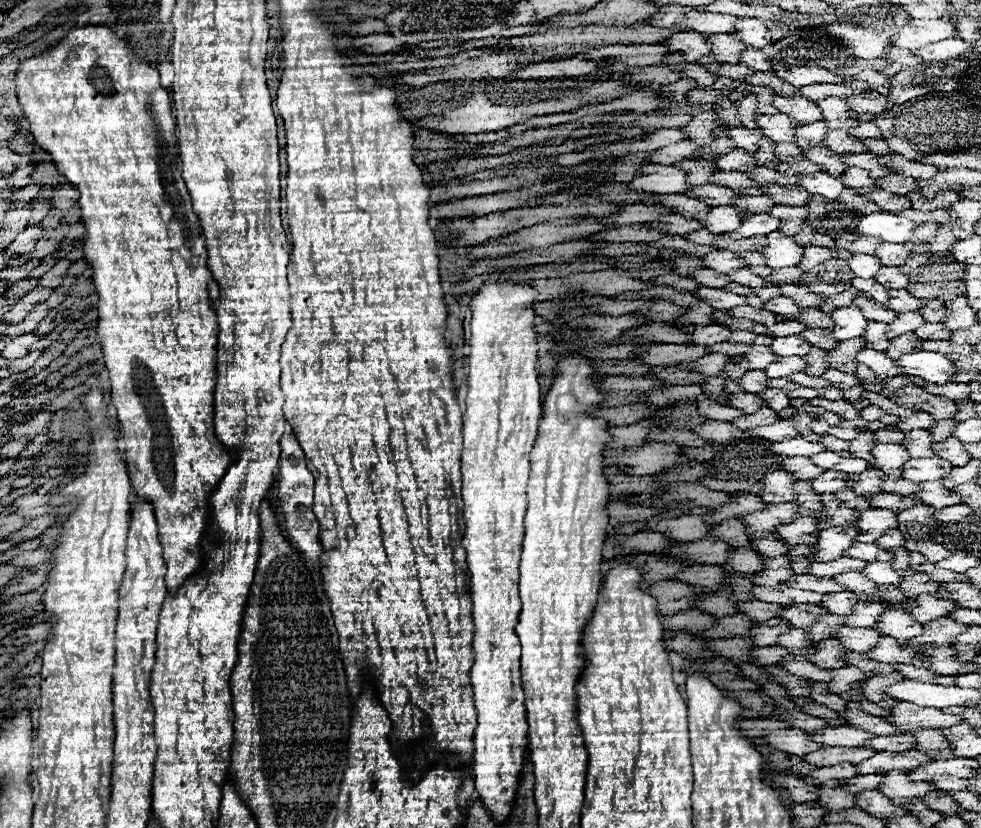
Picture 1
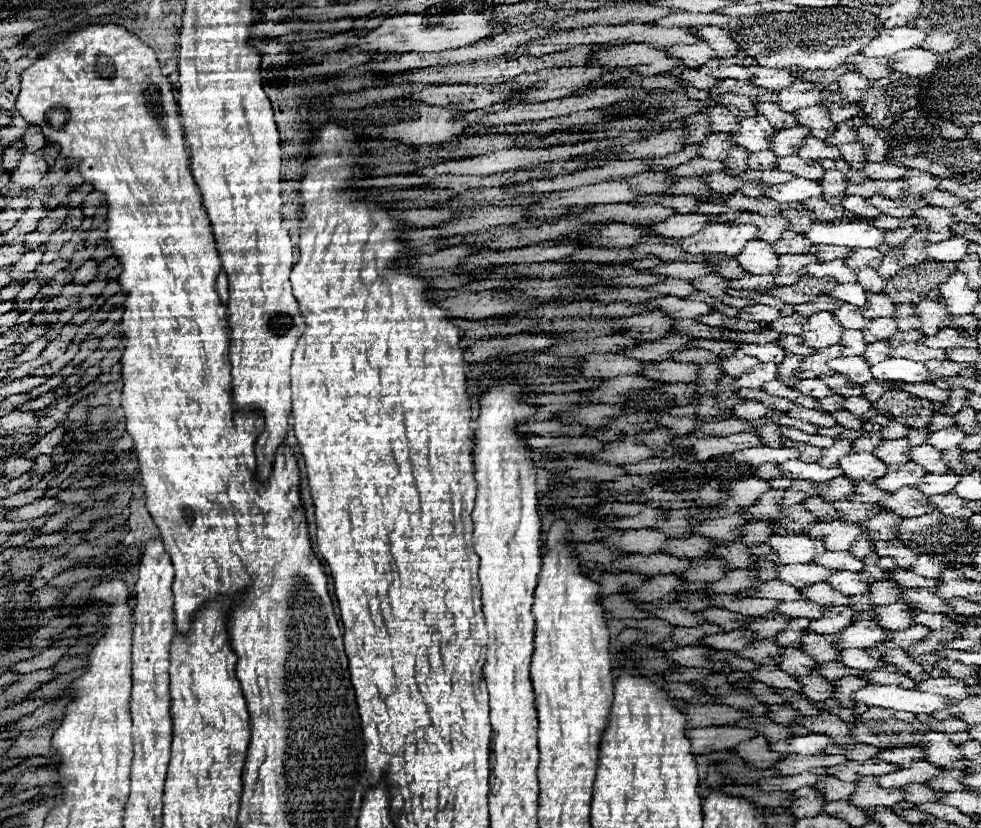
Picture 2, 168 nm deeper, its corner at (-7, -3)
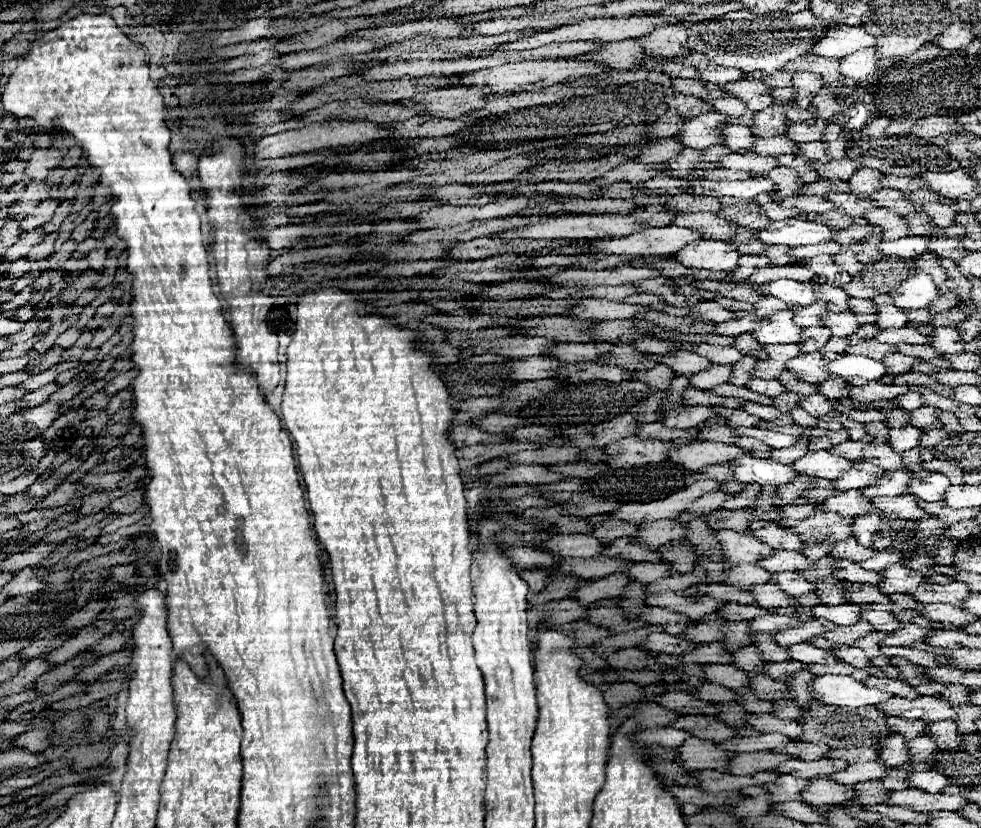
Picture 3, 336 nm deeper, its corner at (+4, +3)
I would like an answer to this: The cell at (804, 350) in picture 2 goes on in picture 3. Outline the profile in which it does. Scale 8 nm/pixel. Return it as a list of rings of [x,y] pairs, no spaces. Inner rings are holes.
[[[746,332],[746,334],[740,334],[734,342],[736,348],[744,350],[748,356],[754,356],[754,358],[762,358],[766,360],[766,350],[764,350],[764,344],[760,344],[752,332]]]

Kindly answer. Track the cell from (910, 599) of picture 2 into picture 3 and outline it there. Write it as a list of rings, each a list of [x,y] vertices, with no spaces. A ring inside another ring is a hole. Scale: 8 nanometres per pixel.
[[[850,584],[846,592],[846,602],[856,602],[856,604],[884,604],[886,610],[894,608],[894,602],[890,600],[888,594],[882,592],[880,586],[870,586],[870,584]]]

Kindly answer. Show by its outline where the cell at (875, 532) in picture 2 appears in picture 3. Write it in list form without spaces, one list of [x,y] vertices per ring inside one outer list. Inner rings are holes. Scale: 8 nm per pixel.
[[[818,510],[810,518],[798,522],[792,530],[800,534],[800,538],[806,544],[820,544],[820,542],[838,542],[850,538],[852,526],[854,526],[852,516]]]

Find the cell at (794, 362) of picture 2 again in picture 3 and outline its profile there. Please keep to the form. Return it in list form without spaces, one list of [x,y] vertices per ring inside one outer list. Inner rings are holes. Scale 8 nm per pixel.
[[[744,356],[740,362],[736,362],[734,374],[730,378],[730,384],[746,384],[752,378],[752,372],[758,366],[758,362],[760,360],[754,358],[754,356]]]

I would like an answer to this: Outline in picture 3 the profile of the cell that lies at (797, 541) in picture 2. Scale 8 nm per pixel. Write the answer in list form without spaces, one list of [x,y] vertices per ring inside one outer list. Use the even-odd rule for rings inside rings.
[[[718,530],[718,540],[724,548],[724,556],[726,556],[728,566],[758,562],[774,552],[766,542],[758,540],[756,536],[738,534],[734,530]]]

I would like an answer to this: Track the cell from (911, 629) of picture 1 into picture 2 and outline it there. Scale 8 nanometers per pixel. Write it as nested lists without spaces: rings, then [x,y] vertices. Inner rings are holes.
[[[853,620],[843,632],[833,634],[837,648],[873,648],[877,642],[887,640],[887,630],[879,628],[873,620]]]

